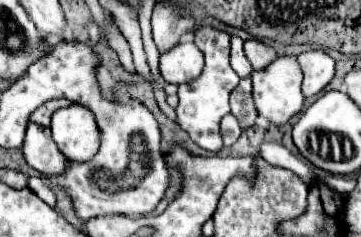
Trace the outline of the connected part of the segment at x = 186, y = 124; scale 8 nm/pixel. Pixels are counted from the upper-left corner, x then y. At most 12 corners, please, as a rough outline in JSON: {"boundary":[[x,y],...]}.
{"boundary":[[194,34],[206,64],[178,86],[176,118],[204,150],[220,152],[220,120],[240,76],[230,34]]}

